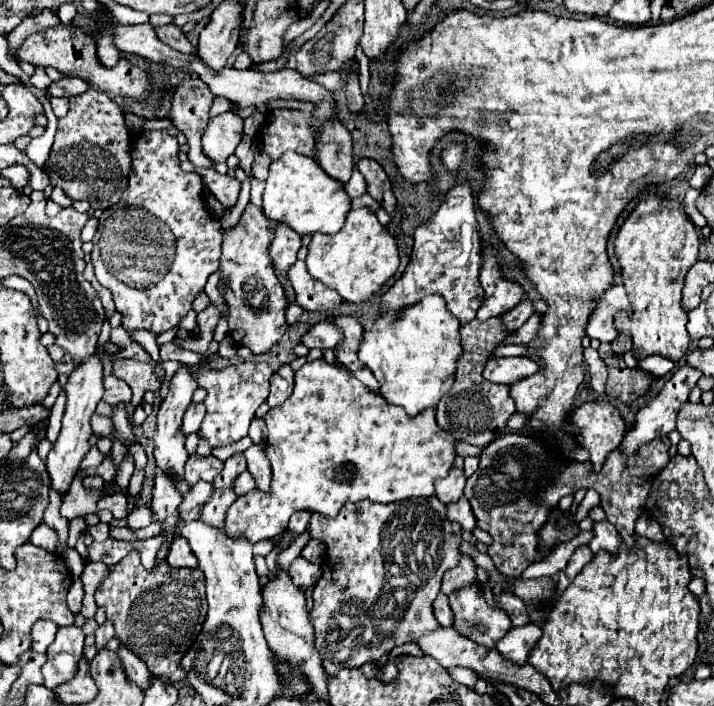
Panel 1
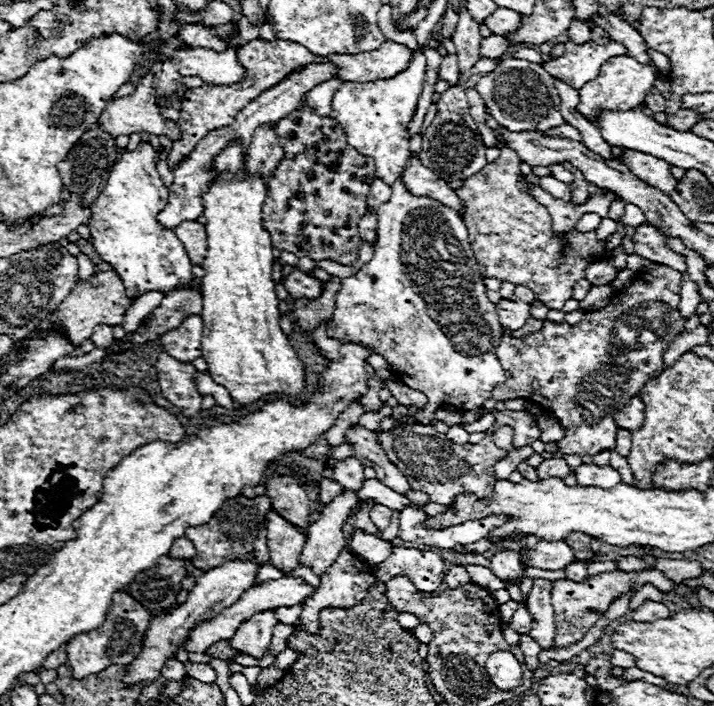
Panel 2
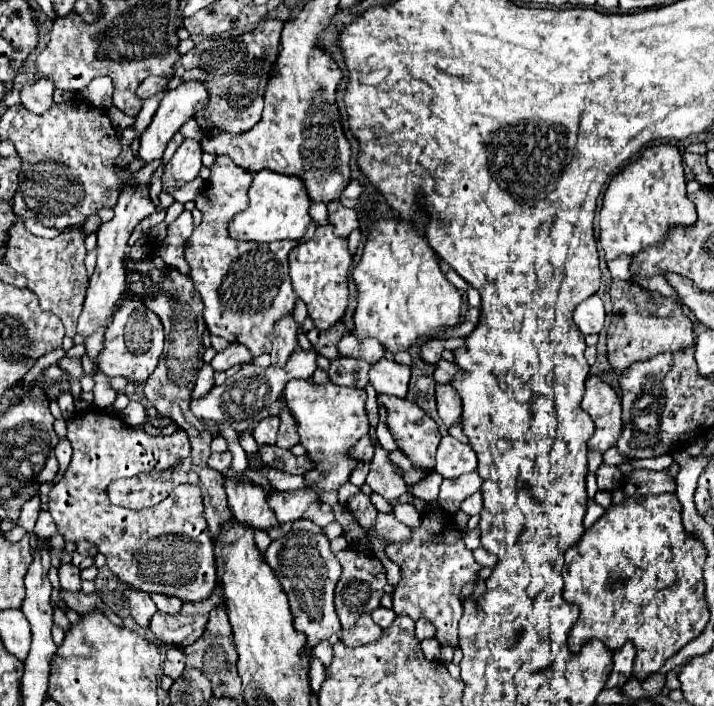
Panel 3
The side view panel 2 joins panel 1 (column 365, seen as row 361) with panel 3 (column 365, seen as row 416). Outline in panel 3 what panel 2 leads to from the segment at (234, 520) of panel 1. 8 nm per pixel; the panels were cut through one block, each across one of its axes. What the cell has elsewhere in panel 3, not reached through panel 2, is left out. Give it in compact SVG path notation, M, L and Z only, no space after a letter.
M294 380L284 386L284 398L296 416L300 444L306 446L310 458L318 464L318 468L306 472L304 478L318 490L338 490L350 480L350 470L356 466L356 460L350 460L346 452L368 432L368 418L364 412L366 392L332 382L312 384L310 380Z

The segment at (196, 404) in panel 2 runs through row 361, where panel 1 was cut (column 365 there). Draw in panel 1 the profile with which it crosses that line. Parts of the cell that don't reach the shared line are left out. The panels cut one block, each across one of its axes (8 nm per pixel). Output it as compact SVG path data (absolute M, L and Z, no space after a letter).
M362 158L356 166L358 166L358 170L364 174L364 178L368 182L368 194L376 202L380 202L380 206L388 214L392 214L394 208L396 208L396 198L394 198L390 180L388 180L386 172L382 170L382 166L376 160L370 160L370 158Z

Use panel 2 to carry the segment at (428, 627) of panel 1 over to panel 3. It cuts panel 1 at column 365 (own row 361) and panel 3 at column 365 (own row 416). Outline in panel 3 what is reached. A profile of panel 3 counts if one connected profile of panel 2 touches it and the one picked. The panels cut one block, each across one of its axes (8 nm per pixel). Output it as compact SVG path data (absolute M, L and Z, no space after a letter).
M344 550L336 554L340 566L342 566L342 576L338 580L336 586L336 612L338 618L342 622L342 628L350 628L354 626L354 622L358 620L360 614L364 614L364 604L368 604L368 598L372 592L382 592L382 588L386 586L386 570L380 564L378 558L362 554L358 550Z

